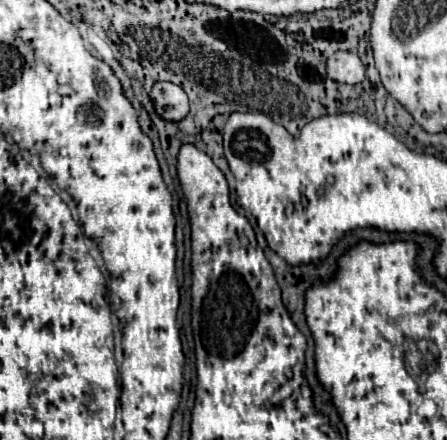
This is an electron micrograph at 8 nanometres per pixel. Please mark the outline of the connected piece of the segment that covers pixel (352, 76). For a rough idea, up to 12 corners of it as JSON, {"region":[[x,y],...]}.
{"region":[[336,52],[328,76],[342,84],[360,84],[366,68],[358,54]]}

